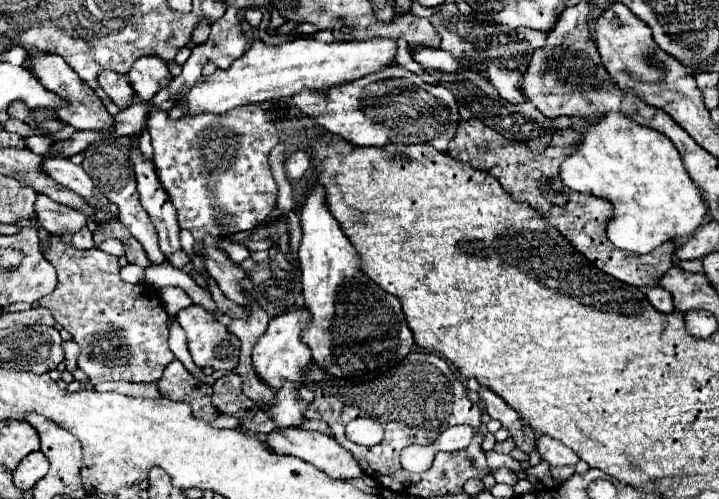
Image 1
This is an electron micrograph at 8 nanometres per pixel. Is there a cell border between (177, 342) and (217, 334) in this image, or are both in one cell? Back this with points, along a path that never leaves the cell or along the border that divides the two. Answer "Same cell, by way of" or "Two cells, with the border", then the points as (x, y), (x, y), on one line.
Two cells, with the border (175, 319), (178, 320), (184, 332), (186, 332), (188, 350), (190, 350), (194, 364), (202, 369)

